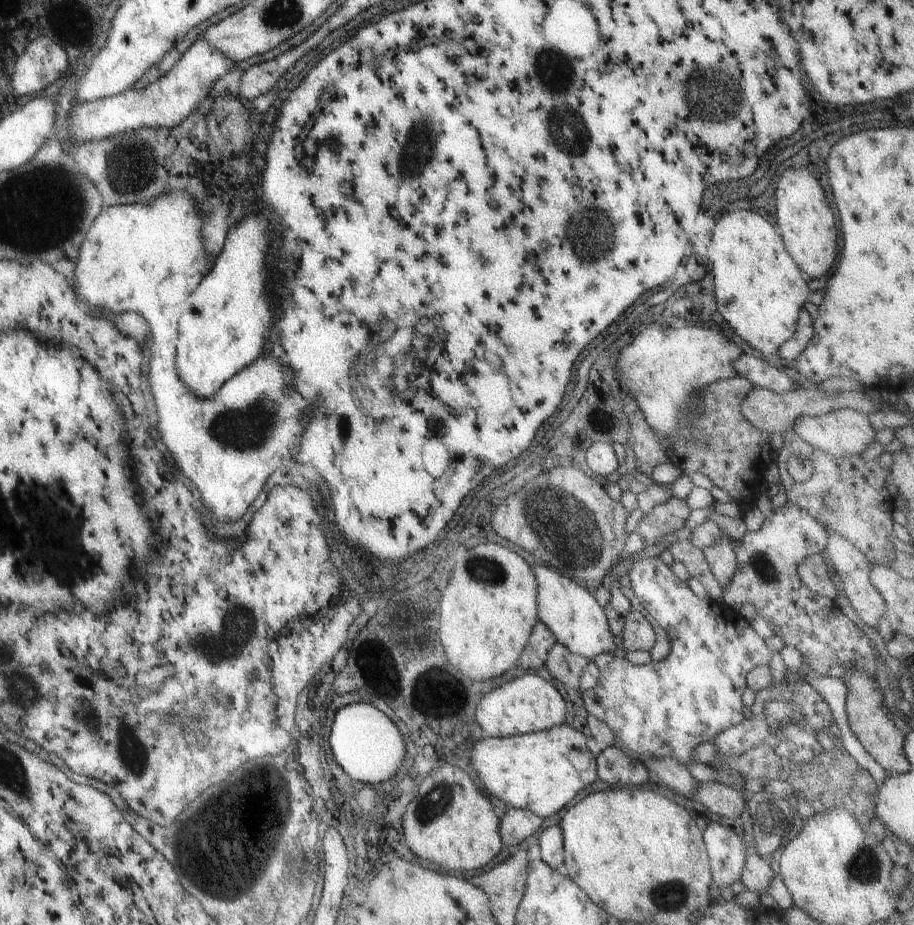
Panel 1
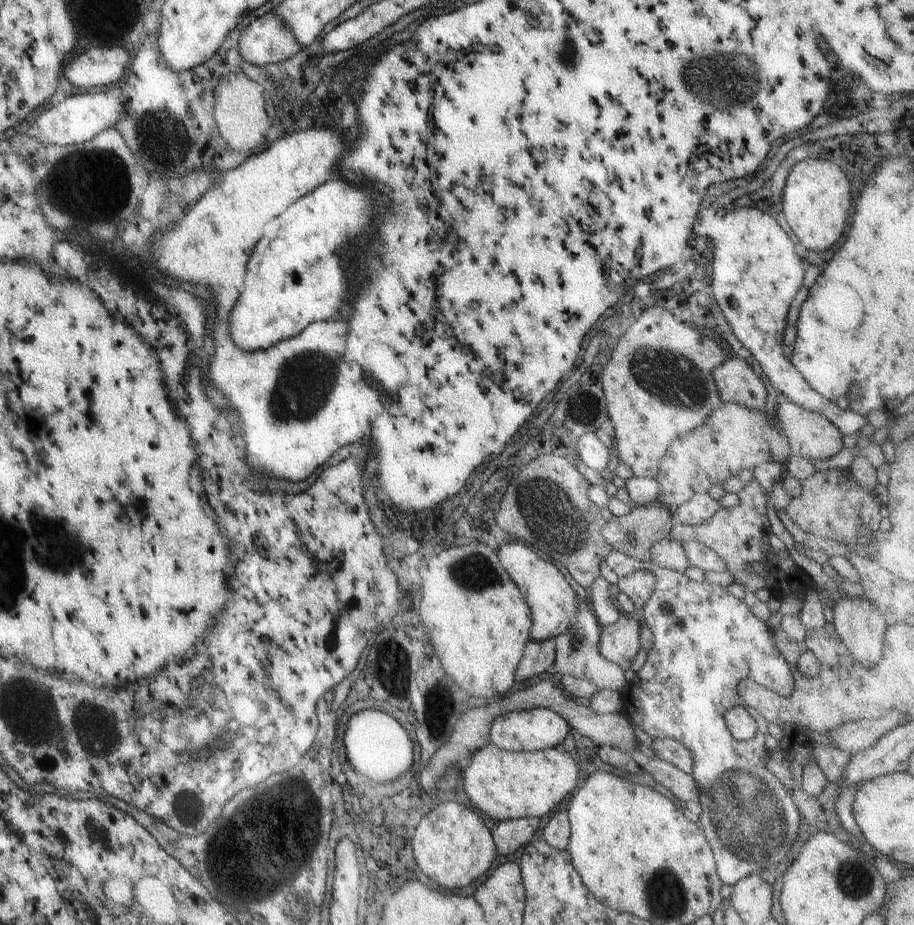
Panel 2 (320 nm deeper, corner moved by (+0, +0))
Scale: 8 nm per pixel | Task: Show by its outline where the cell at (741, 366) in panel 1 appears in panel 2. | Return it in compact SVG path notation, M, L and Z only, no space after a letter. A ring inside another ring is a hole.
M731 356L711 371L721 402L763 410L767 390L742 358Z

